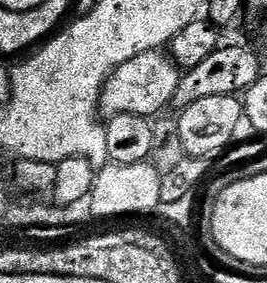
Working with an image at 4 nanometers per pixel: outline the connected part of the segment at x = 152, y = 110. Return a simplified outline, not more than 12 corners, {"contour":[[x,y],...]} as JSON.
{"contour":[[140,53],[104,81],[100,114],[157,117],[171,105],[179,67]]}

